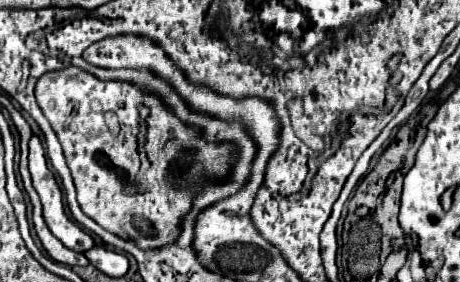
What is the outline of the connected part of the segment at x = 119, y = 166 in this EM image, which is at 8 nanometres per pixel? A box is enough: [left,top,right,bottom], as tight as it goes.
[36,67,238,251]

